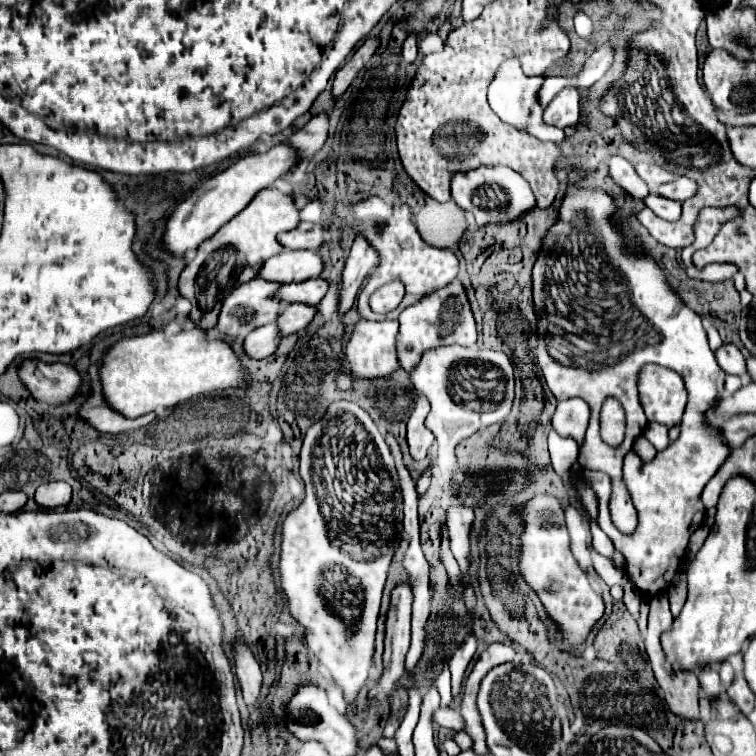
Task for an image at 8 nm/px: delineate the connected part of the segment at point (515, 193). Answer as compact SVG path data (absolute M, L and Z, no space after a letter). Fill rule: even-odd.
M481 166L473 172L453 176L451 196L459 204L459 208L475 216L475 222L479 226L507 224L507 222L519 220L523 214L537 208L535 194L531 192L527 180L519 172L505 166Z

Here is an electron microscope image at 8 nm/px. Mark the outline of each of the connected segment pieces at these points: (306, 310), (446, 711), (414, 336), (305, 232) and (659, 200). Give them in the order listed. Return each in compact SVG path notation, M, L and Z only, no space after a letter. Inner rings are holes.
M289 304L285 308L285 312L281 312L277 324L281 324L281 334L293 334L299 330L305 330L307 324L315 318L317 314L317 306L309 306L309 304Z
M439 708L439 714L433 716L433 720L435 720L435 724L445 726L445 728L459 728L459 730L465 728L465 722L463 722L461 714L453 708Z
M459 280L437 290L433 296L427 296L425 300L421 300L421 304L405 308L399 316L399 322L401 322L401 328L399 328L399 336L397 336L397 356L401 360L401 366L407 372L411 372L417 366L417 362L421 360L425 350L431 350L437 346L447 346L447 344L473 346L477 340L475 320L473 320L473 314L469 308L467 294Z
M301 222L293 232L281 234L281 244L291 250L319 250L323 244L325 226L315 222Z
M649 194L645 198L645 204L647 206L655 206L654 212L660 218L668 221L676 221L681 216L681 202L677 200L669 200L669 198L663 198L663 196L655 196L655 194Z

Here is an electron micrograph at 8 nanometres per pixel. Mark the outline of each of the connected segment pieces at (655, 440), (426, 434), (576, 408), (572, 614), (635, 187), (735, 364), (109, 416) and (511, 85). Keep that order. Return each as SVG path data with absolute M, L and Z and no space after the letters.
M649 422L644 430L644 436L653 444L657 451L664 450L669 445L669 428L657 422Z
M419 396L415 400L415 408L413 408L409 422L407 422L407 442L409 442L409 450L411 450L413 460L423 460L435 440L433 432L425 426L425 418L427 418L429 410L431 410L429 400L425 396Z
M569 398L557 404L555 416L553 416L553 428L563 436L573 436L579 444L585 436L587 424L589 424L589 404L581 398Z
M537 494L529 504L525 504L523 518L527 526L521 534L521 574L525 582L539 594L549 618L559 624L563 640L567 644L581 644L591 632L591 626L603 616L605 606L601 596L591 588L585 570L581 570L571 554L563 508L555 498Z
M613 156L609 162L609 172L611 178L633 198L643 200L649 194L647 184L641 180L641 176L635 172L633 164L629 160L625 160L623 156Z
M723 344L723 346L715 352L715 358L717 358L719 366L721 366L727 374L735 374L735 376L745 376L745 374L747 374L745 356L743 356L741 350L735 348L733 344Z
M91 368L91 396L87 398L87 402L81 408L81 420L85 420L87 424L95 426L99 432L105 434L121 434L127 430L137 430L147 426L149 422L153 422L157 418L155 412L139 416L139 418L125 418L123 414L119 414L117 410L113 410L101 392L101 380L99 380L99 368Z
M507 60L505 64L501 64L501 68L497 70L497 76L489 84L489 96L487 98L489 98L491 108L495 110L495 114L503 122L515 126L521 132L525 132L525 128L529 128L531 136L535 136L535 130L537 130L537 138L540 141L544 141L544 138L549 138L553 142L561 143L561 140L565 138L563 130L559 130L555 126L549 126L543 120L543 106L539 102L539 90L541 90L541 86L543 86L543 76L529 78L529 76L525 76L521 72L517 60Z

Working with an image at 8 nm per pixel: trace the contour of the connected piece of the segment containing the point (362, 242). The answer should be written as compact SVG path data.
M359 234L351 246L351 252L343 270L341 308L339 308L341 314L345 314L351 308L363 280L377 268L377 264L379 264L377 250L369 244L369 240L363 234Z

